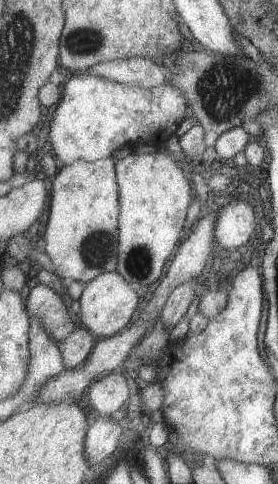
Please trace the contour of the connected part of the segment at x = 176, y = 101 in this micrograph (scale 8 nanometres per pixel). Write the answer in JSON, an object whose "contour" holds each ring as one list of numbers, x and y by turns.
{"contour":[[88,71,73,75,65,84,50,124,50,149,57,169,77,161,95,162,111,157,115,150,127,145,165,146,187,116,189,100,183,90,171,85,145,88,127,86]]}

